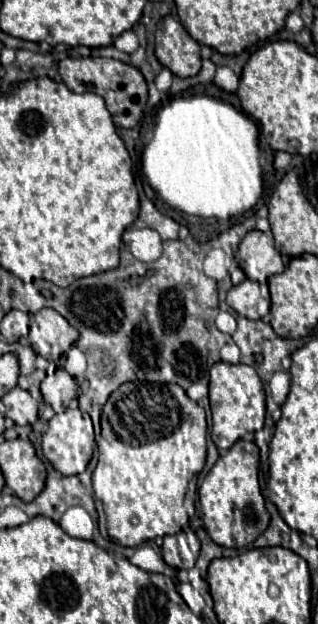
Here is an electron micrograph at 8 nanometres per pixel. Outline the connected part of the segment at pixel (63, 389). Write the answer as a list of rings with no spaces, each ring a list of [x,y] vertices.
[[[51,368],[41,382],[41,394],[45,404],[49,404],[55,412],[63,412],[75,398],[77,384],[63,368]]]

